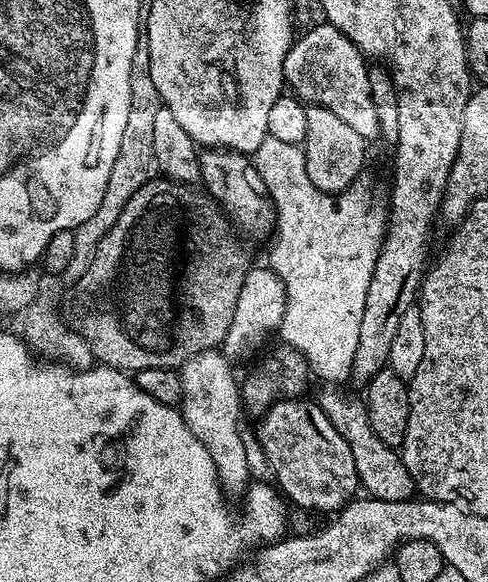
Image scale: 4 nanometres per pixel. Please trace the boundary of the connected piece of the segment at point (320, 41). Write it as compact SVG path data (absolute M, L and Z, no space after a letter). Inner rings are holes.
M319 22L304 37L293 39L292 49L286 54L284 63L284 83L299 99L303 100L305 105L316 105L330 110L330 114L336 114L347 125L355 129L356 133L361 134L367 142L372 142L376 135L381 135L382 129L380 119L374 106L374 98L370 90L370 69L367 68L366 57L364 53L342 34L327 22Z

